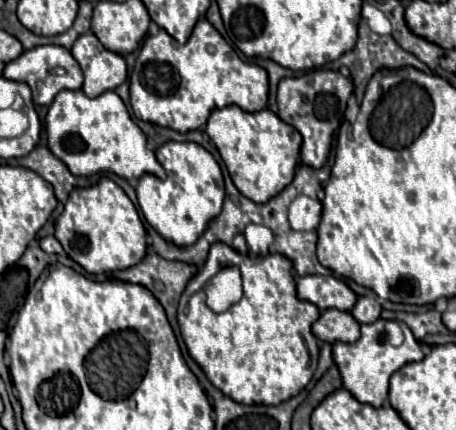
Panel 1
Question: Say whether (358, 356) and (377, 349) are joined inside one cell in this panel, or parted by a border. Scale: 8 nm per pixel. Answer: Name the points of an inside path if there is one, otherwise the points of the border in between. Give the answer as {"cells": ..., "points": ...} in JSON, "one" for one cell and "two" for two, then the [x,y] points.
{"cells":"one","points":[[367,355]]}

